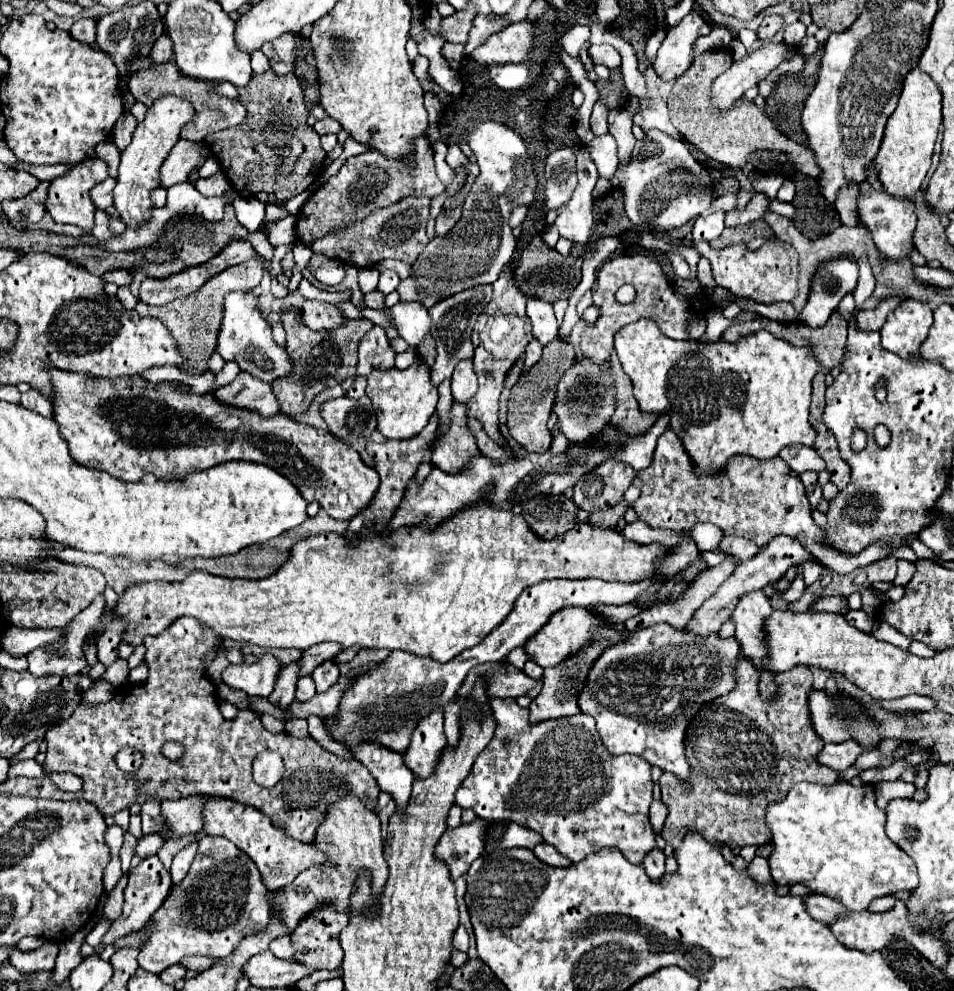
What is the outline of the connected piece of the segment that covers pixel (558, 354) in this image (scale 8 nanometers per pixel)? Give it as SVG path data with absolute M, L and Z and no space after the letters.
M556 339L544 347L542 359L528 373L524 373L510 391L508 431L528 453L546 453L550 449L552 437L550 437L546 423L550 417L556 383L558 383L560 375L564 373L564 369L568 369L574 359L576 359L576 349L570 343Z

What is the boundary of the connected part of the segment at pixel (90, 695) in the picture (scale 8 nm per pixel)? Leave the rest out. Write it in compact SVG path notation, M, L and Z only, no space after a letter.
M100 681L100 683L92 685L82 697L88 703L106 703L106 701L110 701L114 697L114 687L110 683L106 683L106 681Z

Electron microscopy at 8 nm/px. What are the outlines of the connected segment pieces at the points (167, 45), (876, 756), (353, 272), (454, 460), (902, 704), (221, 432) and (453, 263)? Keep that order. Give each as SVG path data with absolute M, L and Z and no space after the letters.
M162 33L162 35L158 37L158 41L154 43L154 47L152 47L150 59L152 59L154 63L166 63L166 61L170 61L172 55L174 55L174 53L172 53L172 41L170 41L170 37L168 37L166 33Z
M874 749L874 751L864 753L864 755L856 761L856 765L858 765L858 767L862 767L862 769L870 769L870 767L876 767L878 763L882 763L884 759L886 759L886 757L882 757L878 749Z
M347 265L346 275L342 280L342 283L339 283L336 286L324 285L319 281L316 281L316 279L313 279L310 282L315 287L328 292L343 292L346 290L350 290L354 294L353 305L358 307L360 305L364 305L364 295L363 293L361 294L359 284L358 284L358 272L359 272L359 268L357 268L356 266Z
M452 405L450 415L450 429L442 437L438 437L432 447L432 461L438 469L444 469L444 473L458 473L460 469L466 469L470 457L478 457L480 451L466 425L466 407Z
M904 697L904 699L896 699L896 701L878 701L880 707L890 709L890 711L900 711L900 709L914 709L914 711L932 711L936 709L936 705L932 705L930 697Z
M52 369L52 383L54 395L50 399L54 403L54 419L60 425L60 433L70 443L72 457L76 457L82 465L104 469L124 481L140 481L146 473L160 479L178 479L226 461L252 461L268 465L290 479L308 503L318 501L320 507L336 521L350 521L368 507L380 485L378 473L360 459L356 449L340 441L336 435L302 425L296 419L284 417L284 413L262 419L252 411L222 405L212 395L190 395L186 391L178 391L176 385L152 385L142 377L92 379L84 373Z
M494 121L472 123L472 127L466 131L466 143L476 155L480 175L472 185L472 191L464 203L462 217L454 229L444 237L434 237L412 265L410 277L400 281L398 293L402 303L418 301L430 309L454 293L474 285L494 283L502 267L514 255L516 239L508 219L514 207L534 203L538 181L532 169L532 159L520 135Z

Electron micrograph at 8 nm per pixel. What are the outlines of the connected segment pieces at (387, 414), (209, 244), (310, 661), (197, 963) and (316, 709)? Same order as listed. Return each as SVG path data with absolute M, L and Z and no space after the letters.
M416 361L406 371L388 369L388 371L372 371L368 375L366 395L374 403L378 425L376 429L386 439L412 439L416 433L428 425L430 415L436 411L438 403L438 389L430 383L430 369L422 365L422 361Z
M228 205L224 219L218 221L218 223L208 223L208 221L196 217L196 215L190 215L190 217L188 217L188 215L186 215L186 217L176 217L176 219L172 221L172 229L168 229L168 231L164 233L164 237L162 237L158 243L154 243L154 245L156 245L156 247L162 247L164 243L172 245L172 247L174 247L174 253L176 253L174 261L170 261L170 263L158 263L158 265L156 265L156 263L146 263L146 261L144 261L140 255L136 255L136 253L128 255L128 261L134 261L134 263L142 265L150 277L162 279L162 277L174 275L174 273L178 273L178 271L184 271L184 269L188 269L188 267L196 267L196 265L202 265L202 263L210 261L210 259L216 257L216 253L220 253L220 249L224 249L224 245L228 245L228 241L232 241L232 239L246 239L246 241L252 241L254 249L258 249L260 255L268 262L271 262L274 257L274 247L268 243L266 235L264 235L262 231L250 233L248 229L244 229L244 227L238 223L236 215L234 215L234 207Z
M323 642L314 647L310 647L308 651L302 653L302 659L300 659L300 677L312 673L318 665L322 665L324 661L330 661L334 659L338 653L340 653L340 645L336 645L334 642Z
M186 957L184 961L180 961L180 965L184 965L184 969L188 971L196 971L202 973L206 969L210 969L218 959L210 959L210 957Z
M368 663L368 665L364 665L364 667L354 667L354 669L350 669L350 673L340 675L338 683L332 685L332 689L328 689L326 693L318 693L316 697L312 697L312 701L300 703L300 701L294 699L294 701L290 703L290 707L284 709L286 719L298 719L298 717L308 719L310 715L316 715L316 717L324 719L324 717L334 715L336 709L338 709L338 705L340 705L342 693L346 693L346 691L354 685L354 681L356 681L360 675L372 671L372 669L378 667L378 665L380 665L380 663Z

